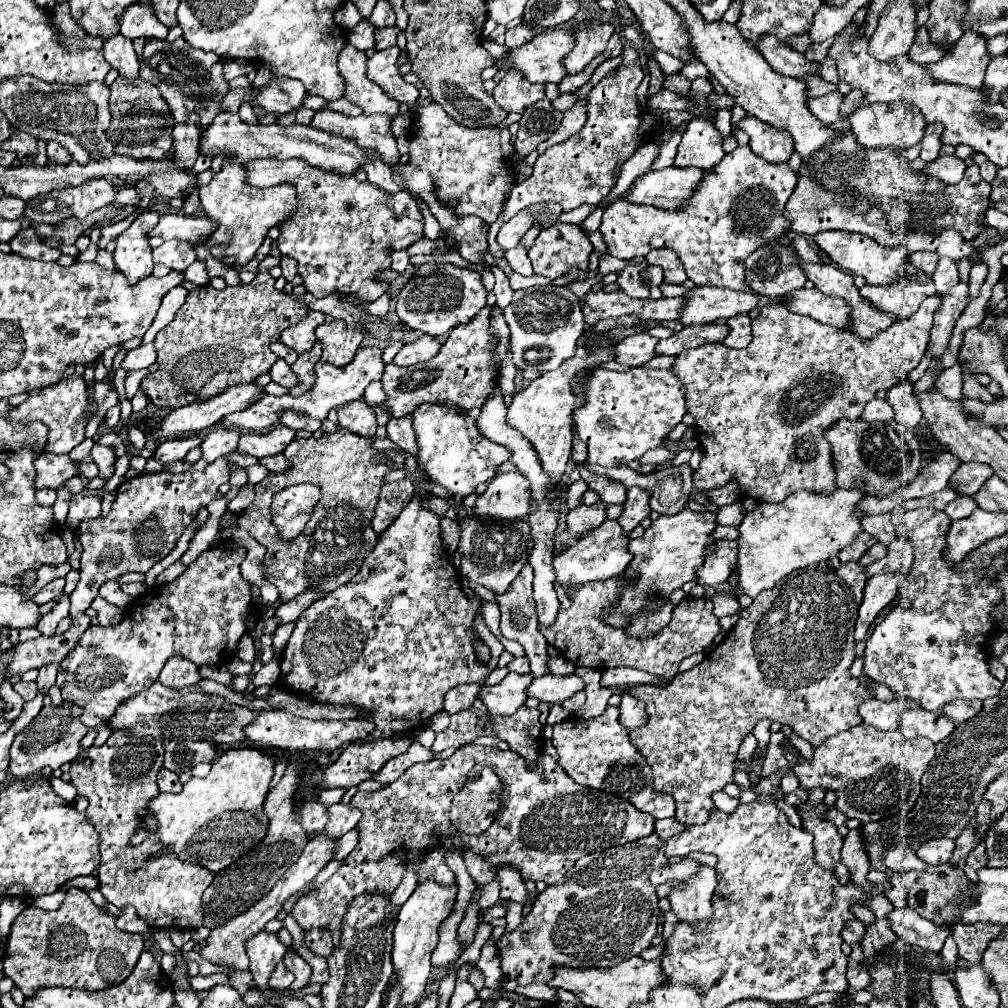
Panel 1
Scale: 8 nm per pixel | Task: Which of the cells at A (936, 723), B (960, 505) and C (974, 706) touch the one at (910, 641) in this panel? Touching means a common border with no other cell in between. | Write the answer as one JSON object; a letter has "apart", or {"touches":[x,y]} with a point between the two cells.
{"A":{"touches":[932,710]},"B":{"touches":[948,515]},"C":{"touches":[961,698]}}

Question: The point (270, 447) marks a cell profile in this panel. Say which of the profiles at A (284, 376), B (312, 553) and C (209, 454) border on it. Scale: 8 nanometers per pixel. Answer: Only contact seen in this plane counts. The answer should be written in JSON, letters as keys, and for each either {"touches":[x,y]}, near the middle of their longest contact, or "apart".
{"A":"apart","B":{"touches":[290,443]},"C":{"touches":[238,441]}}

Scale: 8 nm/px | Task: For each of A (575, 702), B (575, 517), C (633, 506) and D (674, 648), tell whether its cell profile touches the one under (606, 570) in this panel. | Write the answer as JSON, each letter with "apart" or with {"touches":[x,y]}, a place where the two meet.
{"A":"apart","B":{"touches":[592,528]},"C":{"touches":[621,528]},"D":{"touches":[591,582]}}

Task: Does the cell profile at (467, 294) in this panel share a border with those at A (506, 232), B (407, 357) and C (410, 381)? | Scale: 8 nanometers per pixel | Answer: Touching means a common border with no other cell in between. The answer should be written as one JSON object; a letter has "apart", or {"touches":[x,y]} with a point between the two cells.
{"A":"apart","B":{"touches":[429,334]},"C":{"touches":[469,320]}}

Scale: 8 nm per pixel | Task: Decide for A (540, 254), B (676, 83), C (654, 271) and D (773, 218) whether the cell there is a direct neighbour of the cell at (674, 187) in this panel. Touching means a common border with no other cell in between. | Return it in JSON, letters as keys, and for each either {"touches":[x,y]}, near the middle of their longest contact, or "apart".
{"A":"apart","B":"apart","C":"apart","D":{"touches":[666,207]}}

